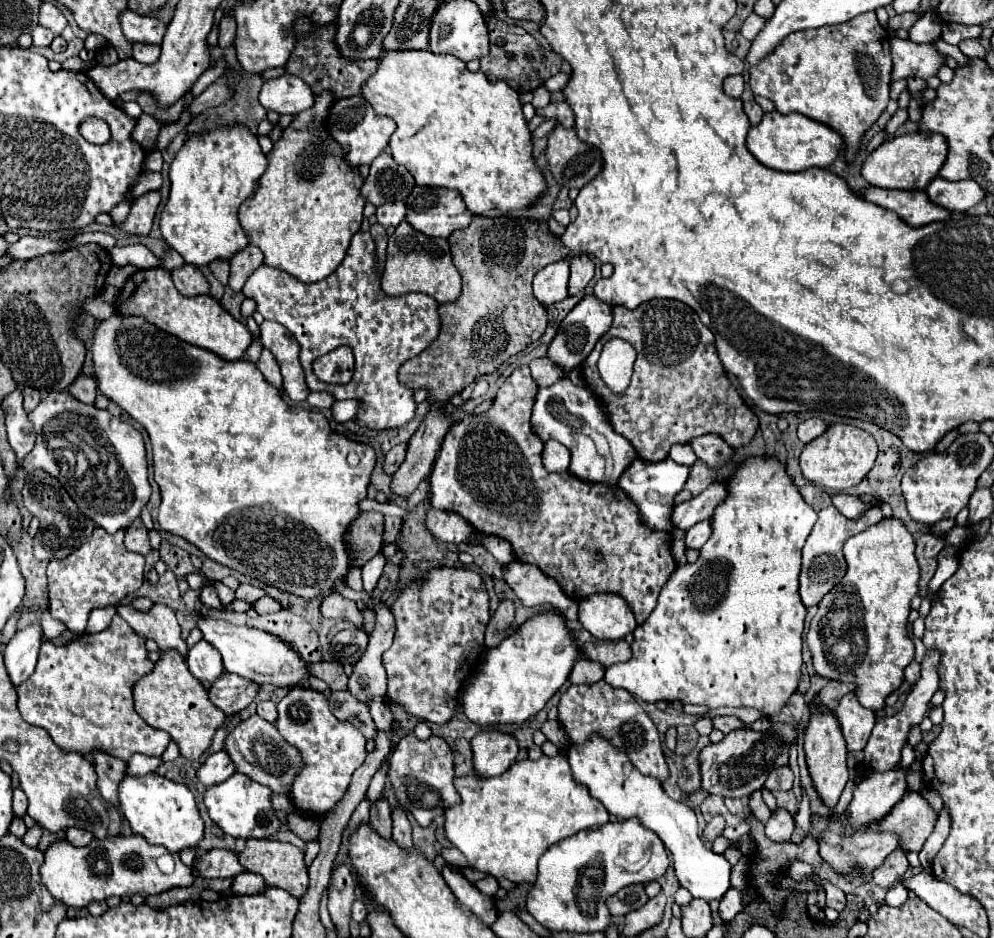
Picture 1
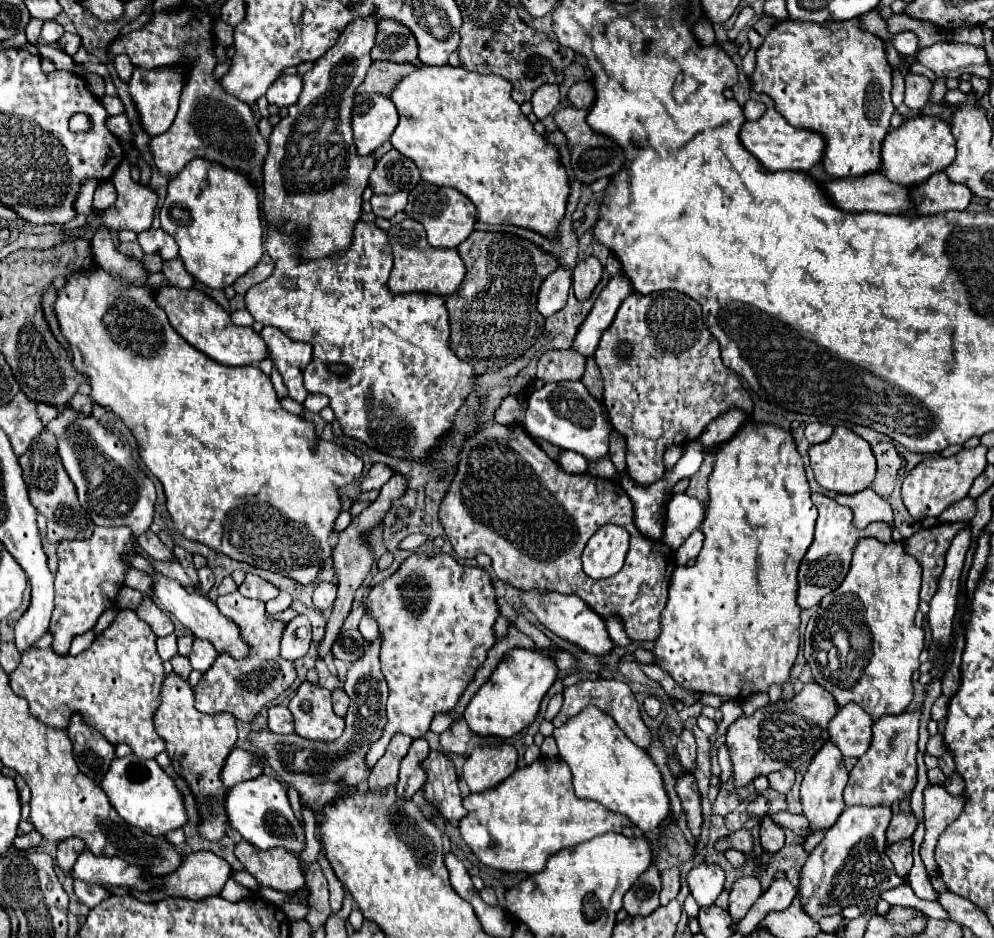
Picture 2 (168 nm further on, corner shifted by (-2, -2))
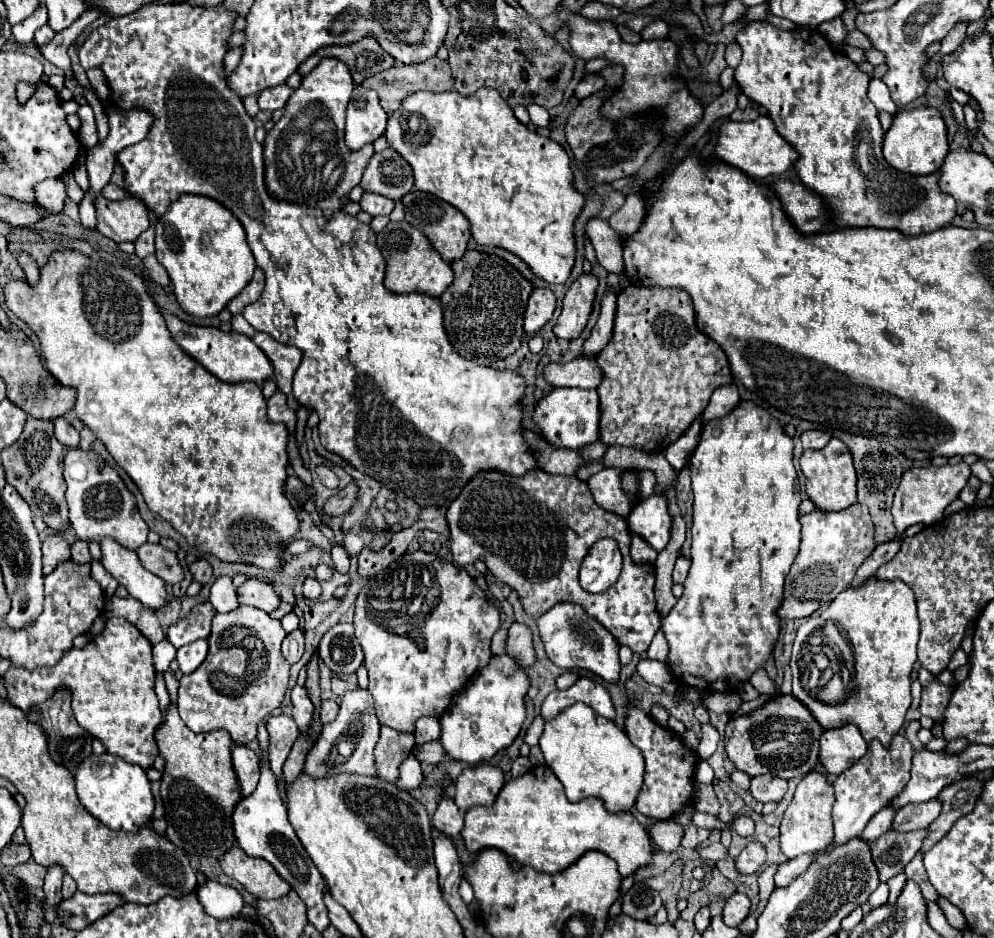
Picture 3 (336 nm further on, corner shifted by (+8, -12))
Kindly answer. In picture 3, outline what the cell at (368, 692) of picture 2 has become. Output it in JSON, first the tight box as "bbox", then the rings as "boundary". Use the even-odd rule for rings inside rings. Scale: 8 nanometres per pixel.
{"bbox":[302,689,380,777],"boundary":[[[354,689],[346,691],[340,701],[340,713],[332,723],[322,725],[322,733],[316,741],[316,745],[308,751],[302,773],[310,777],[334,777],[340,773],[356,773],[372,777],[376,773],[374,769],[374,745],[380,735],[380,723],[376,719],[374,701],[370,691],[366,689]]]}

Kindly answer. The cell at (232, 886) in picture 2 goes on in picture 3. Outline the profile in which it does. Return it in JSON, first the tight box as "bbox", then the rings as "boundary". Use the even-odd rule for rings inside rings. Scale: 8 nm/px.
{"bbox":[196,881,244,919],"boundary":[[[206,881],[206,885],[196,891],[196,895],[204,911],[216,919],[238,917],[244,907],[244,899],[234,887],[216,881]]]}

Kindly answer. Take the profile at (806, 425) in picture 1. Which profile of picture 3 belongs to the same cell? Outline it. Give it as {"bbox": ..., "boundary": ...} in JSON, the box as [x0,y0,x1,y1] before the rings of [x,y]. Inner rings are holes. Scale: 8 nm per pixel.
{"bbox":[800,431,830,449],"boundary":[[[804,431],[800,435],[800,441],[804,449],[822,449],[830,441],[830,435],[824,431]]]}

